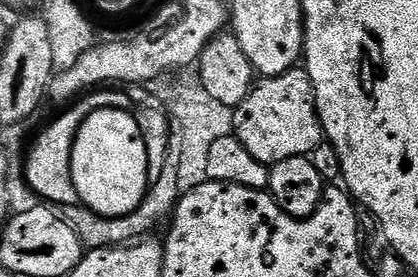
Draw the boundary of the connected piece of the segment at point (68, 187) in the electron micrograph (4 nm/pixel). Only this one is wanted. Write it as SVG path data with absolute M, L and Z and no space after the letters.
M92 89L79 96L70 105L64 106L63 111L39 136L35 144L26 152L27 157L27 183L35 195L40 195L42 202L54 205L56 208L80 206L77 185L73 185L73 173L71 172L71 154L75 138L79 132L79 126L83 124L95 111L102 107L111 106L118 111L131 111L131 99L123 89Z

